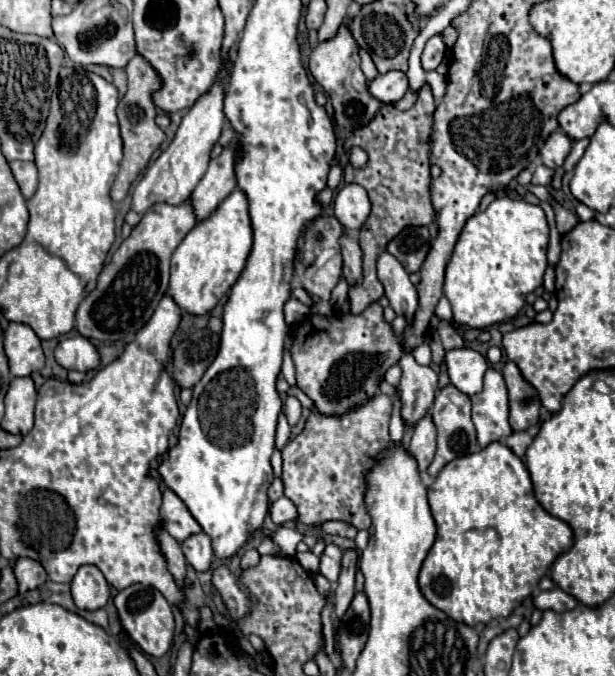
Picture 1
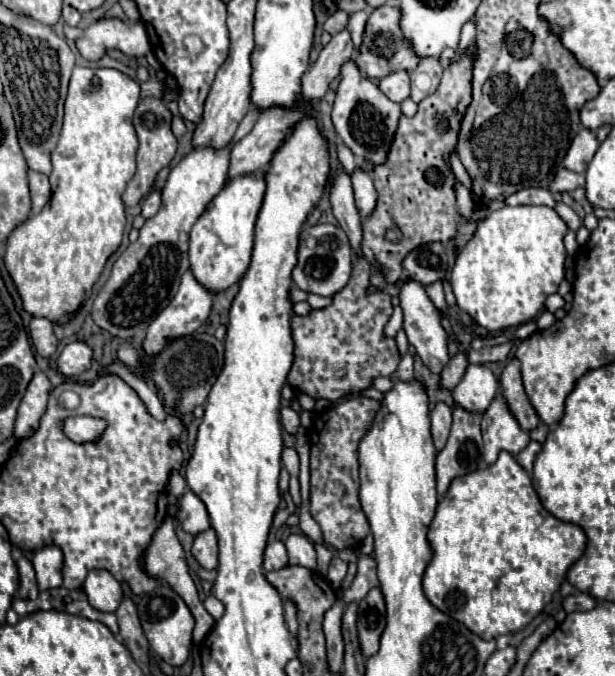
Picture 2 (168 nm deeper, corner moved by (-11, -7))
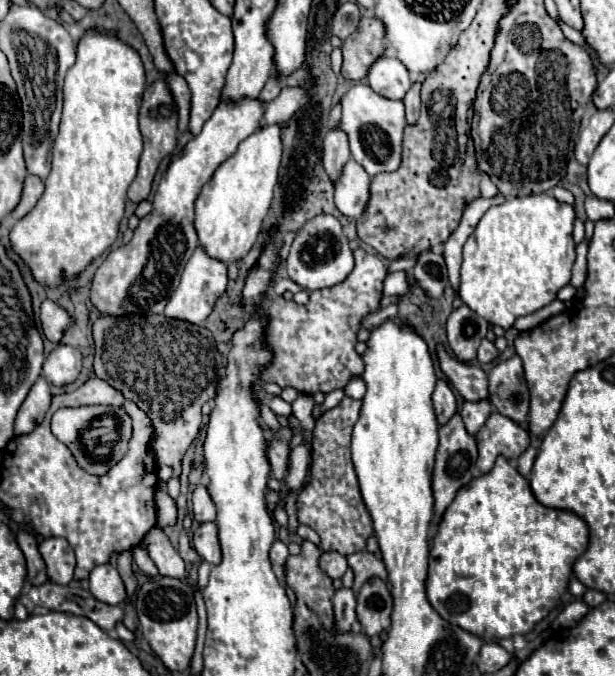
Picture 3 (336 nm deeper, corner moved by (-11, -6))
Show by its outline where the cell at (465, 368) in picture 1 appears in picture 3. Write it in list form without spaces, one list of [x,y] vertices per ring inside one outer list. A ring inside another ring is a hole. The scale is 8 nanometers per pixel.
[[[465,402],[461,408],[461,418],[465,422],[465,428],[471,436],[479,432],[479,428],[487,422],[489,414],[493,412],[489,402]]]

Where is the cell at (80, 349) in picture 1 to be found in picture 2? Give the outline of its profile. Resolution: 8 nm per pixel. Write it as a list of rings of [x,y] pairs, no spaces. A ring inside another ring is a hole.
[[[73,341],[63,347],[59,359],[57,359],[57,369],[65,377],[75,377],[85,373],[93,363],[93,349],[83,343],[83,341]]]

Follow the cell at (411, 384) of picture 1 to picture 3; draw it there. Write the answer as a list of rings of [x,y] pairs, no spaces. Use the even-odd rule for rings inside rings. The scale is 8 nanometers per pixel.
[[[461,304],[447,318],[447,338],[449,346],[459,360],[473,360],[477,356],[477,348],[487,334],[487,322],[473,312],[469,306]]]

